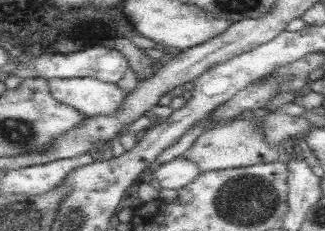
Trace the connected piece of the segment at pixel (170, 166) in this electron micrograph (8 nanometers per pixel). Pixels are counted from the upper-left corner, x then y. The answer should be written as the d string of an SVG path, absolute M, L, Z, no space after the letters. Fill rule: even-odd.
M182 155L163 163L153 172L154 184L161 188L179 190L190 183L198 174L198 165Z

